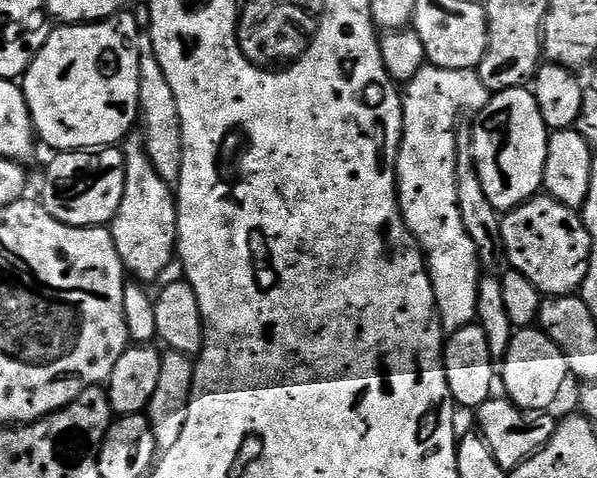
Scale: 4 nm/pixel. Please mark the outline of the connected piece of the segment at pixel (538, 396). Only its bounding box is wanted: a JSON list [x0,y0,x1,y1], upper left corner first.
[498,326,570,412]

